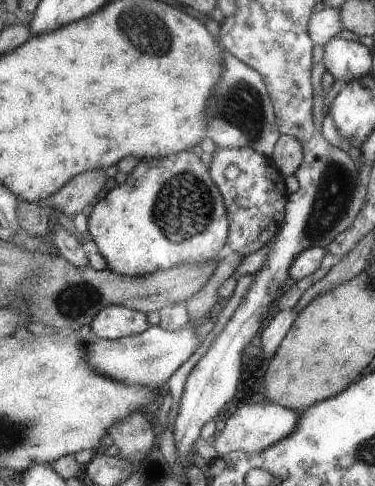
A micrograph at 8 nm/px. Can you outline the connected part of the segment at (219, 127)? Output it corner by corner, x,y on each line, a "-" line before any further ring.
224,48
223,70
210,93
210,107
205,111
207,136
214,141
216,147
242,149
246,146
270,158
281,133
278,131
268,88
260,73

